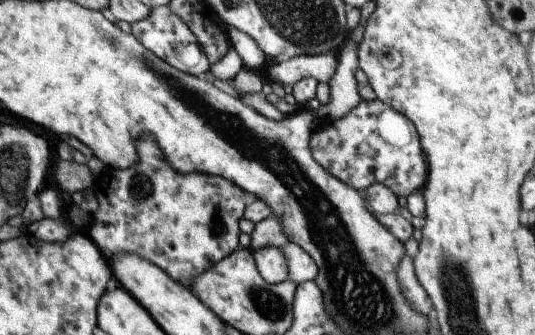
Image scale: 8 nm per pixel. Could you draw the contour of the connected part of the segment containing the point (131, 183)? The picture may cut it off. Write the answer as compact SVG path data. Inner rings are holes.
M152 135L136 140L138 159L126 169L104 169L92 184L98 203L84 232L106 256L138 254L188 289L191 279L238 245L238 221L249 197L216 175L176 173L160 155Z

